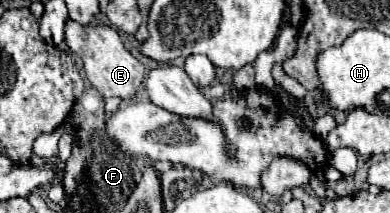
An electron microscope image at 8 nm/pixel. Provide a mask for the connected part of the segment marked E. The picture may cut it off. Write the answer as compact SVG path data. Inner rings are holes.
M67 21L65 27L65 43L69 45L71 51L81 55L85 75L89 83L105 97L119 97L123 101L129 101L137 95L143 79L145 79L145 69L143 65L123 47L117 29L113 27L85 27L73 21Z

